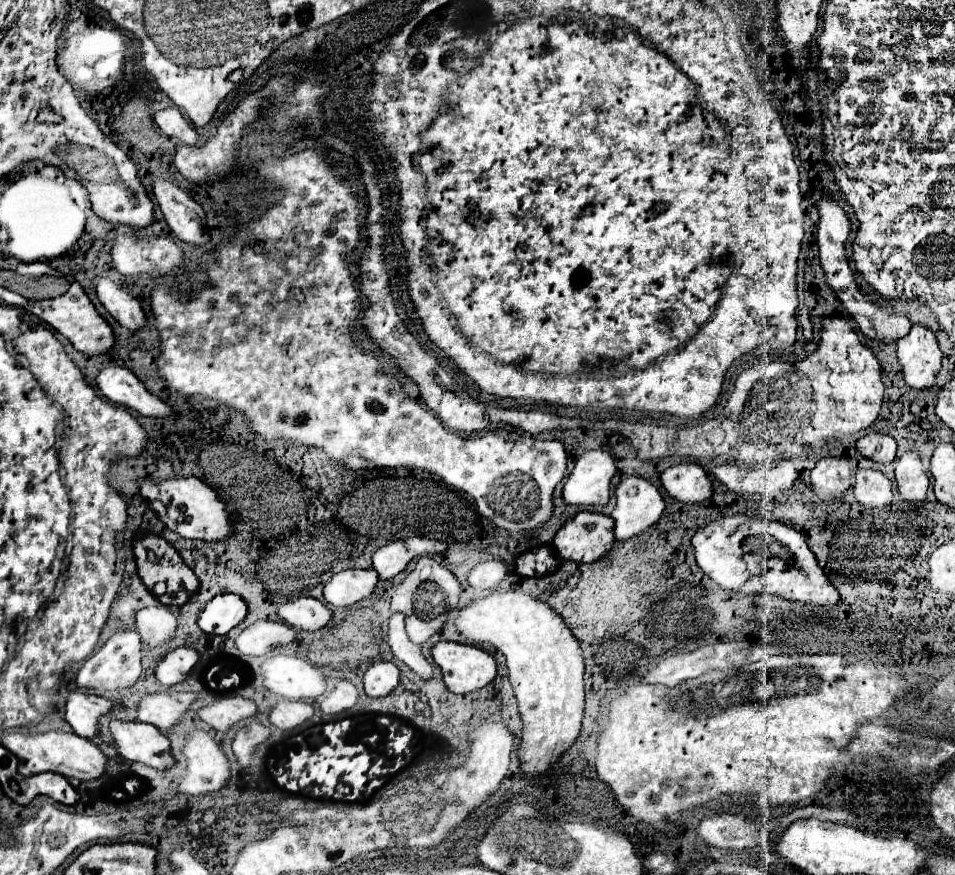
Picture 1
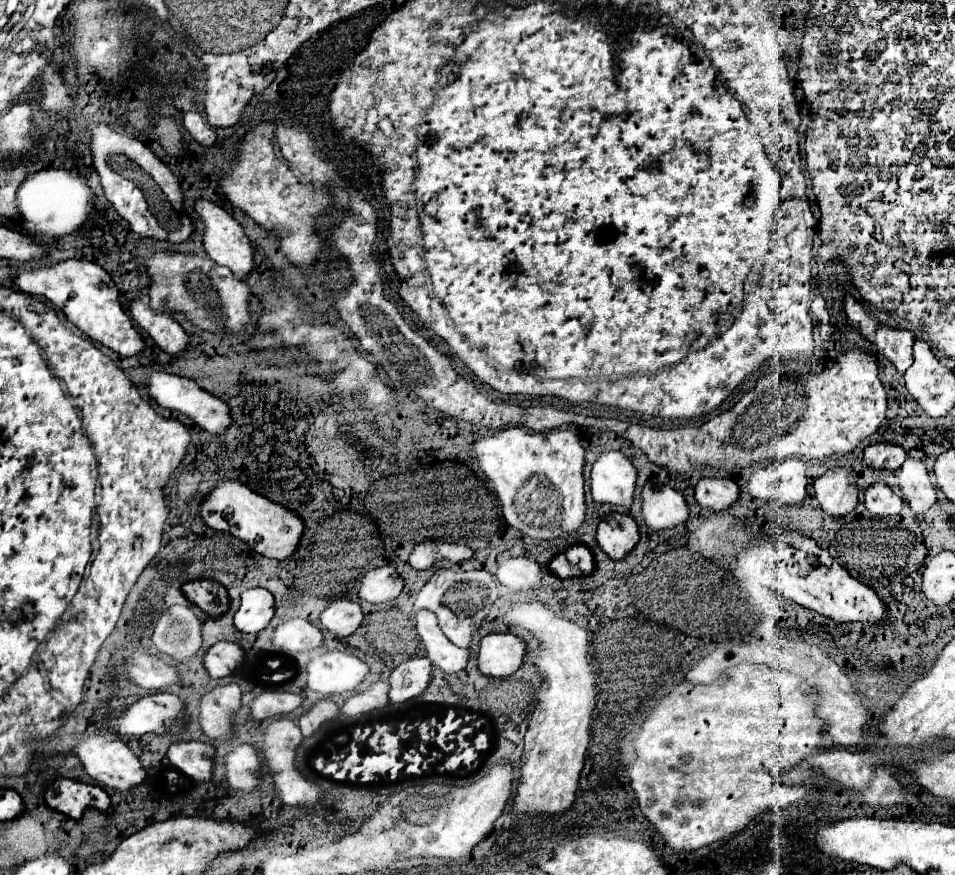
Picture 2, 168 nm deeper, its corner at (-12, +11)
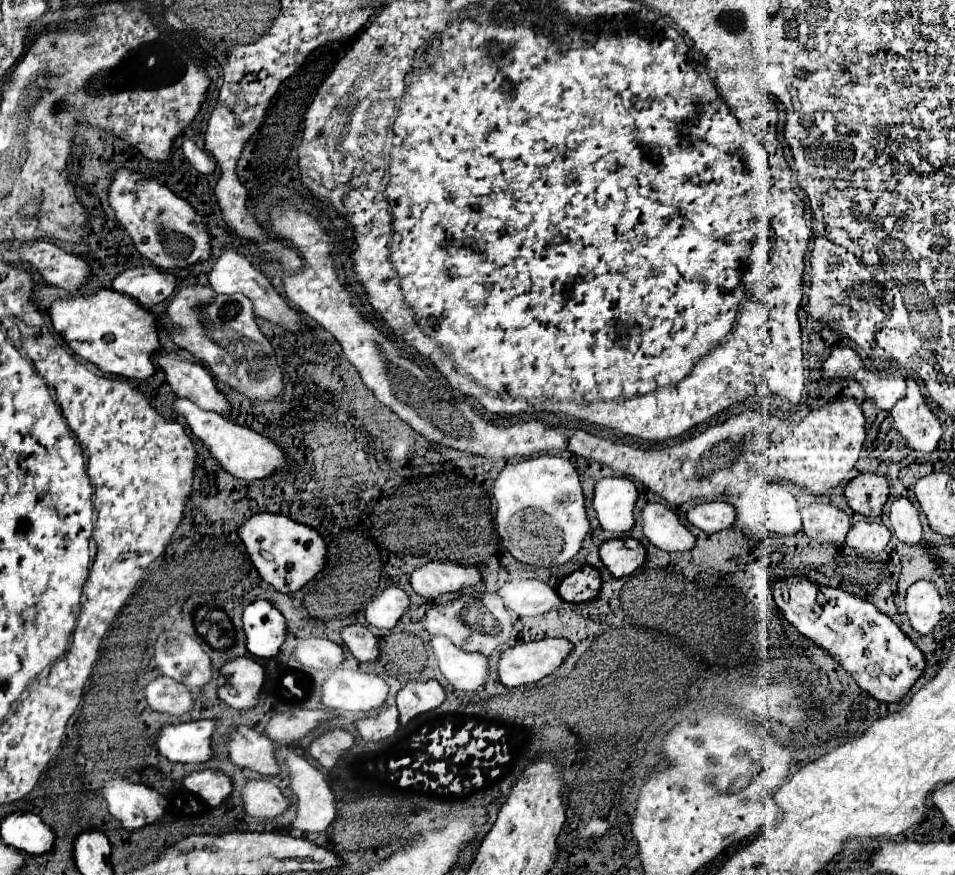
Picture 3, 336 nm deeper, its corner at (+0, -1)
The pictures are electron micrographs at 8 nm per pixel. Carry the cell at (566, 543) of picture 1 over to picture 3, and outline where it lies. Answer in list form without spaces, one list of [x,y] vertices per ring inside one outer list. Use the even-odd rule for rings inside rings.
[[[623,537],[623,539],[605,541],[599,555],[605,567],[615,577],[625,577],[625,575],[631,575],[635,569],[639,569],[645,563],[647,549],[637,539]]]

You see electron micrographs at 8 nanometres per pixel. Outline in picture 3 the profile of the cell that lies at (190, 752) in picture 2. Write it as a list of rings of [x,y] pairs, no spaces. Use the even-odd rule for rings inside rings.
[[[213,769],[189,773],[183,779],[183,785],[189,791],[201,795],[207,801],[207,805],[211,805],[211,807],[221,805],[233,793],[233,779],[229,775],[225,775],[221,771],[213,771]]]

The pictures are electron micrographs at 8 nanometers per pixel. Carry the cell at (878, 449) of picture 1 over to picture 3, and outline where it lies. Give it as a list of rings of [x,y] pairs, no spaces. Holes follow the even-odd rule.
[[[875,473],[857,475],[853,481],[849,481],[849,485],[845,489],[847,489],[845,491],[847,505],[855,513],[863,513],[865,517],[881,515],[883,505],[889,497],[887,479],[883,475],[875,475]]]

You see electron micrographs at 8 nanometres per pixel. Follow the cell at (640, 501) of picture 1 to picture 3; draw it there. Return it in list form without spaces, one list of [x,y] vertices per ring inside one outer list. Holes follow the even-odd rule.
[[[649,503],[643,513],[645,537],[659,549],[677,553],[695,547],[695,535],[679,521],[679,517],[661,503]]]

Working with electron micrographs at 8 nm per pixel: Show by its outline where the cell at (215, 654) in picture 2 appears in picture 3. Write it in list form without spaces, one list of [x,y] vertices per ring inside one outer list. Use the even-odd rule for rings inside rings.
[[[241,657],[227,661],[221,667],[217,691],[219,697],[237,711],[253,709],[259,705],[261,689],[265,685],[265,669],[261,663]]]

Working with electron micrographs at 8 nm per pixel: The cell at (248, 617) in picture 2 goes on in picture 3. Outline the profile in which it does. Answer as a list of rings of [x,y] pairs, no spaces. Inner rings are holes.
[[[255,601],[243,613],[247,649],[255,657],[273,659],[287,639],[287,621],[269,601]]]

